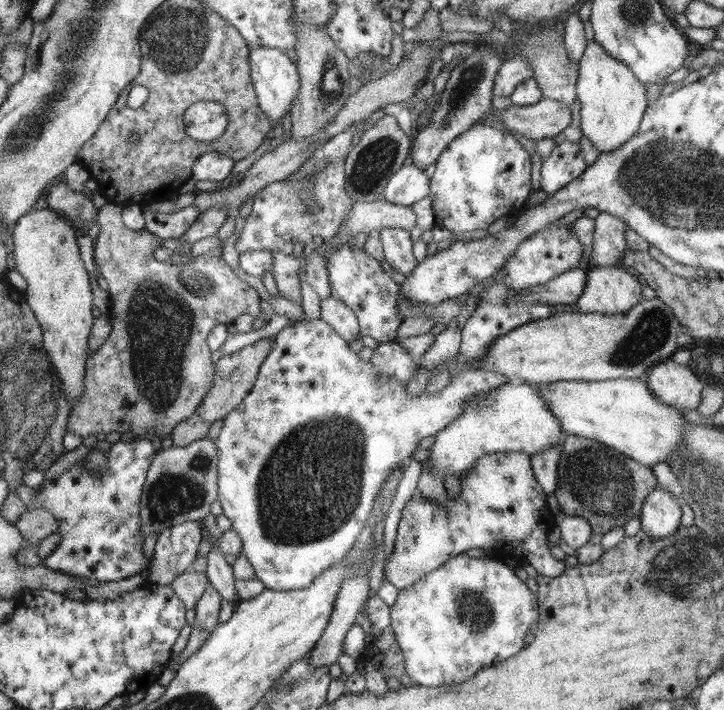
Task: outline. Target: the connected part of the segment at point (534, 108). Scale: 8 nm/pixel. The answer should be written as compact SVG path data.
M542 97L536 104L518 106L513 104L504 112L495 111L506 128L518 132L526 138L537 141L558 136L572 125L572 113L567 104Z

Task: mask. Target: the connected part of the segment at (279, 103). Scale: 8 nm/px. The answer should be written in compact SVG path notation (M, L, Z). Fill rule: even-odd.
M264 45L249 46L249 63L249 73L257 94L259 107L266 113L271 122L282 122L282 117L286 112L289 112L299 93L300 75L297 66L292 63L286 52Z

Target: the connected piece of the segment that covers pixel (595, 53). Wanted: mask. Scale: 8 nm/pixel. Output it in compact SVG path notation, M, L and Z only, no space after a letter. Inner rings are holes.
M595 40L587 43L578 63L576 90L580 100L581 133L590 139L599 153L615 151L639 129L649 105L646 86L633 75L631 68L610 56Z

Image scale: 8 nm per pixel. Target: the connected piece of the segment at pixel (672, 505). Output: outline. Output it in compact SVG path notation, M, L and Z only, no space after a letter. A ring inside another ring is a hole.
M658 483L642 504L641 528L655 539L670 536L681 525L681 507L674 496Z

